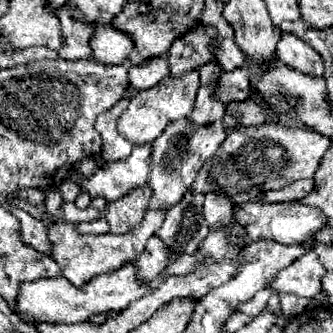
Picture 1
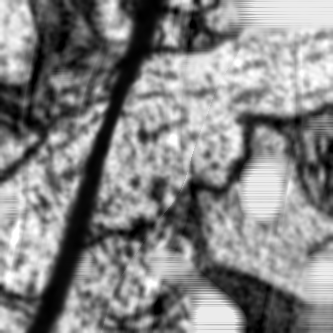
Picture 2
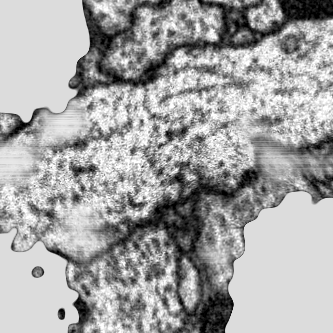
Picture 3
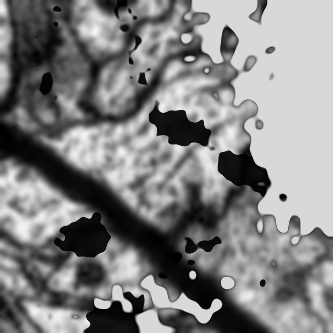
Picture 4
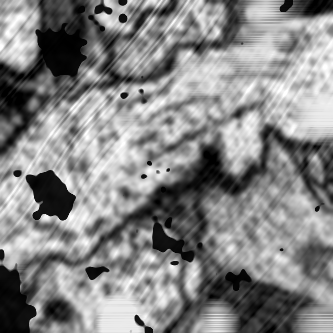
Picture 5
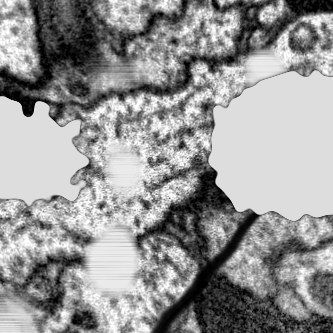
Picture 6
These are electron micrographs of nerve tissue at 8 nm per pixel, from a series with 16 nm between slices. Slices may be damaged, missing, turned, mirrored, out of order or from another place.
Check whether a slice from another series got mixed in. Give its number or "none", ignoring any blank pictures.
1

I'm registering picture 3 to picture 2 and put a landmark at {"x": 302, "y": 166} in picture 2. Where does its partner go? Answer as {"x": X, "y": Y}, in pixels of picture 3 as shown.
{"x": 315, "y": 183}

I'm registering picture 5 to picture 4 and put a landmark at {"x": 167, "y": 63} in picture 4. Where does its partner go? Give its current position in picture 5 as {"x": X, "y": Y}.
{"x": 177, "y": 49}

